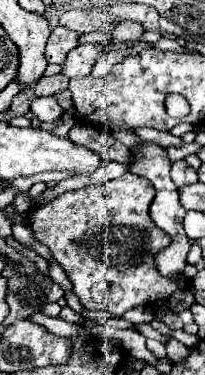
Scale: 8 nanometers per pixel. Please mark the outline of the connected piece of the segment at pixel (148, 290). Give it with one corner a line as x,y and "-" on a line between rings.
125,173
123,177
107,183
89,185
77,191
57,195
53,201
37,205
27,213
37,241
43,243
51,251
53,259
65,269
67,277
73,283
73,291
85,309
109,309
113,315
121,317
133,307
153,305
157,299
171,297
173,291
187,287
185,275
183,283
175,285
173,281
161,277
153,267
155,253
159,253
169,243
169,237
161,229
157,229
153,219
149,217
149,205
153,203
153,195
153,185
147,179

